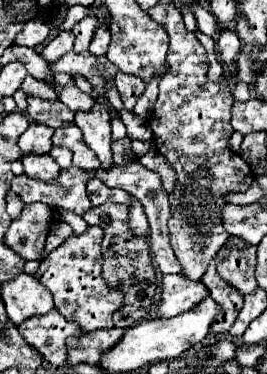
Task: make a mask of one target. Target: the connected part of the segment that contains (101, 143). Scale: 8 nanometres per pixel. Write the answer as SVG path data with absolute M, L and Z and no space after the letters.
M95 102L93 110L87 114L75 114L75 124L83 132L85 144L95 152L101 168L107 170L113 166L111 154L111 114L109 106L103 102Z

